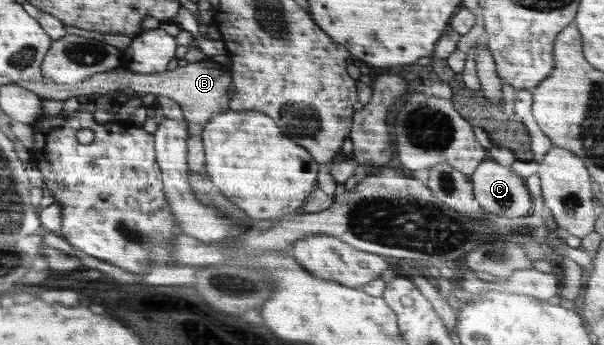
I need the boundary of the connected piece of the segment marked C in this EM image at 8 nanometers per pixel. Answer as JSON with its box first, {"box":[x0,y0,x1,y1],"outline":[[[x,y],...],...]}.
{"box":[468,158,532,219],"outline":[[[487,158],[468,178],[473,185],[474,197],[484,213],[508,219],[530,213],[532,203],[524,177],[516,175],[511,167],[504,167]]]}

